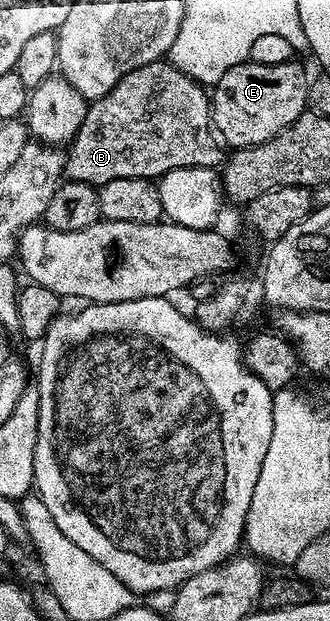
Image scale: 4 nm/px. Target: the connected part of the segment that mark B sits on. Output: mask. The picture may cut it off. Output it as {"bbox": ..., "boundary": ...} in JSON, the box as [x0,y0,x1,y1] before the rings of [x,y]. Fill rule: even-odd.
{"bbox":[64,60,222,187],"boundary":[[[161,60],[151,62],[145,66],[139,66],[130,71],[126,76],[122,76],[122,80],[118,80],[116,85],[111,87],[97,102],[93,101],[89,105],[86,116],[82,120],[82,124],[78,128],[78,132],[72,138],[70,145],[67,147],[64,156],[64,178],[70,182],[85,182],[94,187],[105,186],[110,180],[122,180],[123,178],[147,178],[149,180],[159,180],[163,178],[166,172],[170,172],[174,168],[182,168],[183,166],[211,166],[219,167],[222,162],[222,154],[220,158],[221,143],[218,141],[217,135],[214,133],[210,125],[210,94],[207,89],[196,79],[191,78],[189,74],[183,74],[178,67],[173,66],[171,61]]]}

